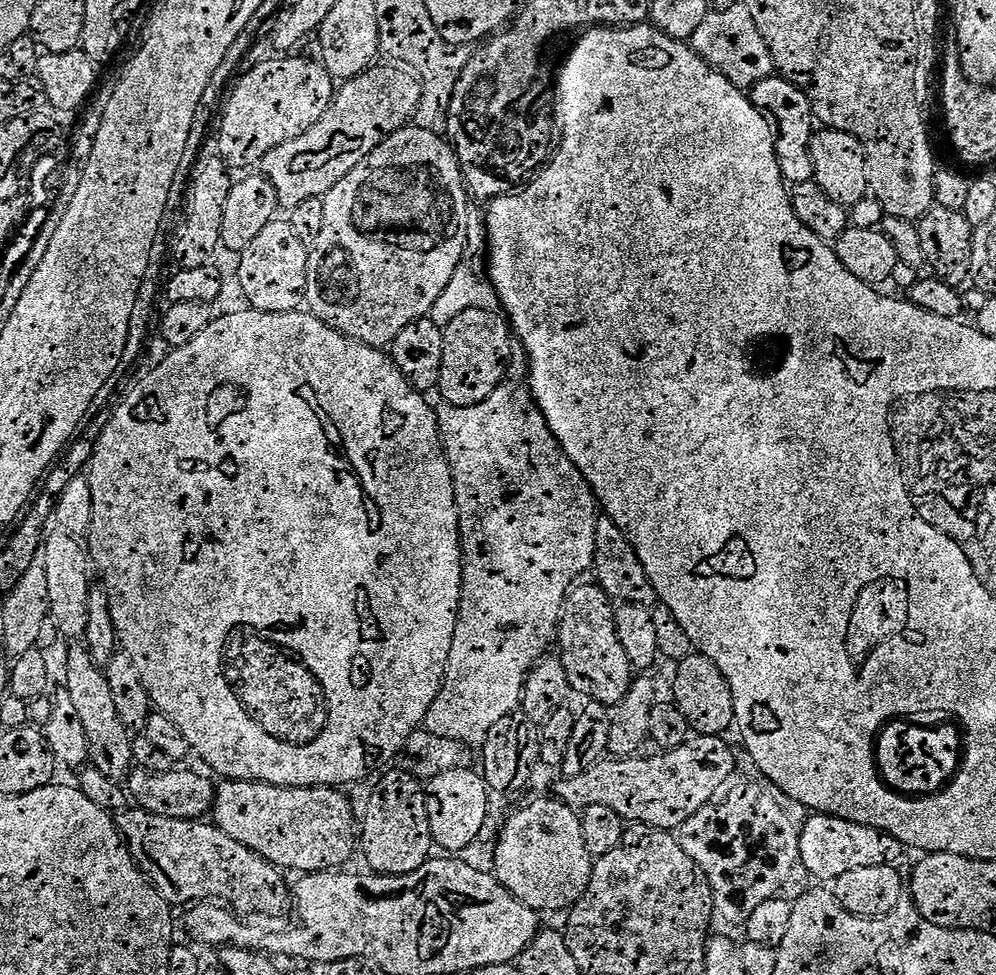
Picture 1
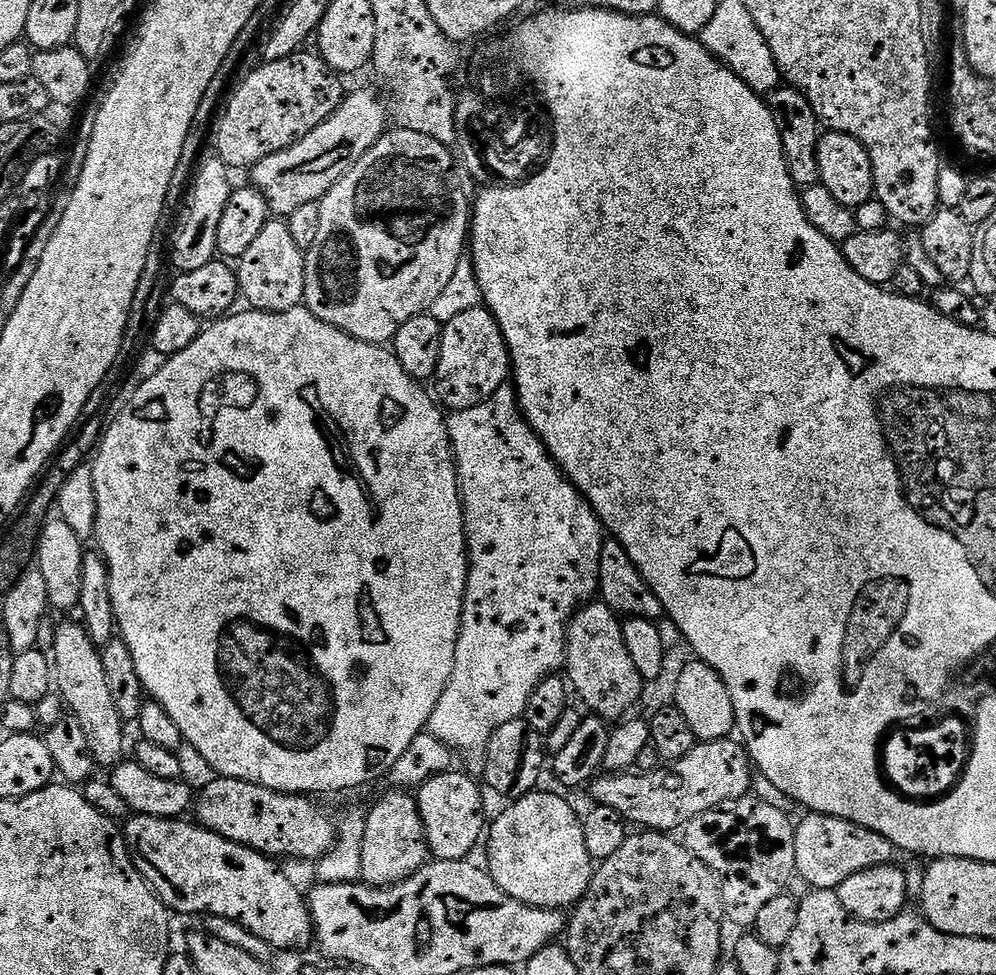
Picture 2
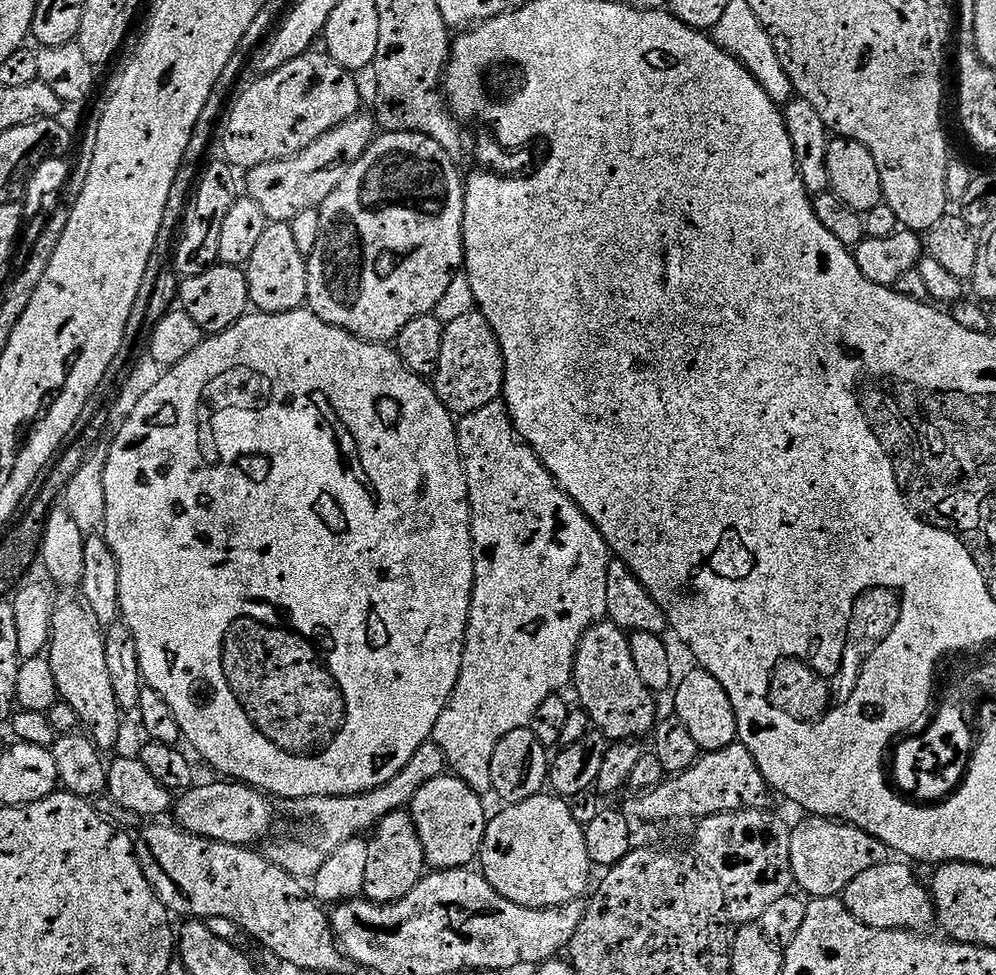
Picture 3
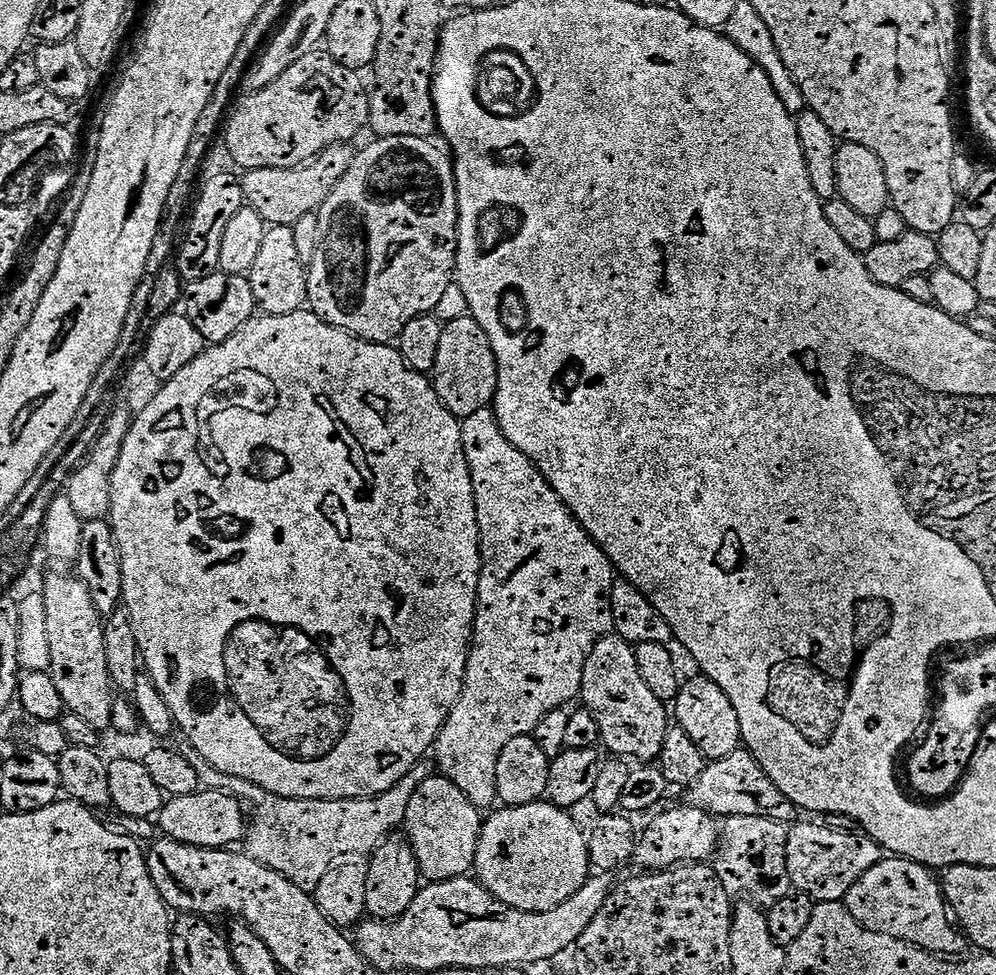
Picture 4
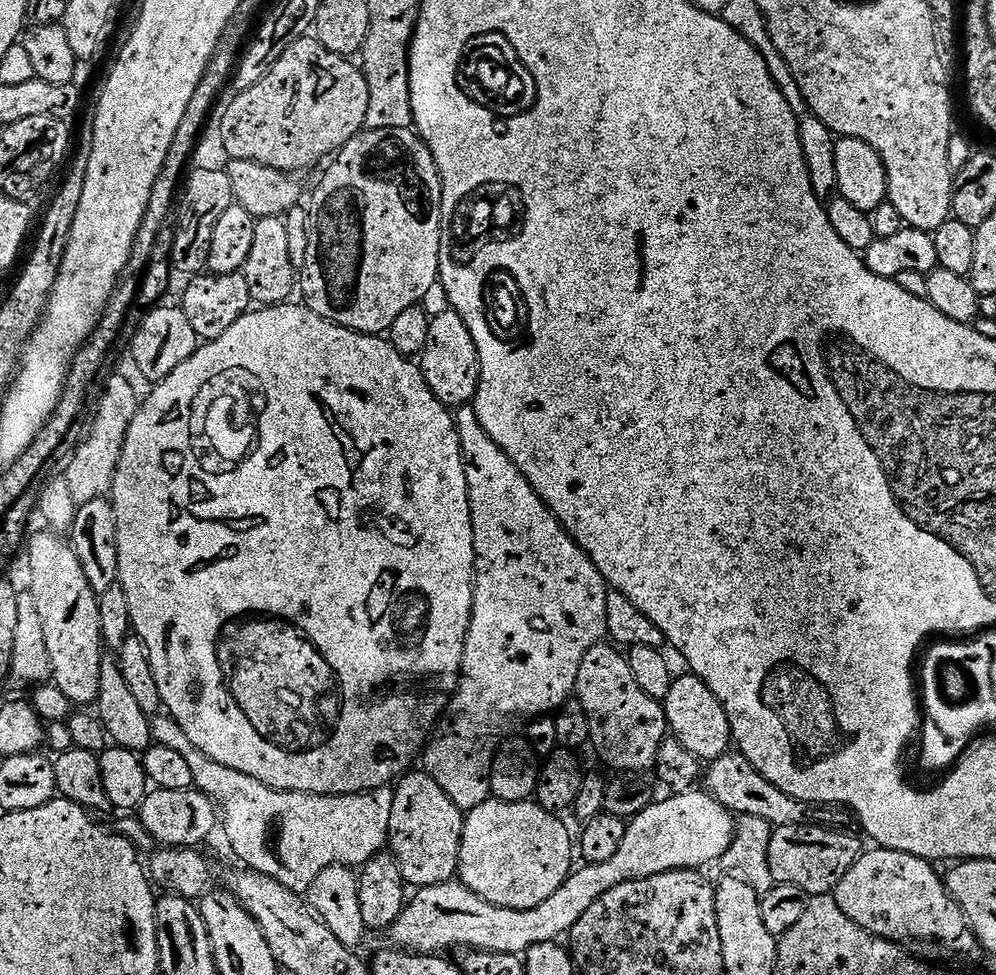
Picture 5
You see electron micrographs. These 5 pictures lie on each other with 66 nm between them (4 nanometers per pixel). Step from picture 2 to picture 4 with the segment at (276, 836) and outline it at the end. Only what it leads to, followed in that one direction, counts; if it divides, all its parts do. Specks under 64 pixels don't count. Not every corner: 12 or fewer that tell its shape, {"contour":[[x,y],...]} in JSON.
{"contour":[[172,794],[159,806],[165,837],[232,846],[246,832],[235,795]]}

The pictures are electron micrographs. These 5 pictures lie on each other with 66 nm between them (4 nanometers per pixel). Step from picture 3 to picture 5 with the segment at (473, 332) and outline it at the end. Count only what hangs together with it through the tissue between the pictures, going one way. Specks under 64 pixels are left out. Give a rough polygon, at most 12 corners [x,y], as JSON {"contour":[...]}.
{"contour":[[455,310],[435,313],[418,367],[449,409],[471,405],[480,355]]}

